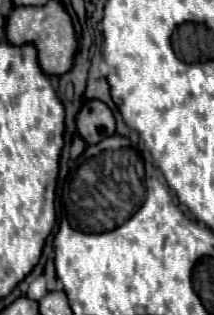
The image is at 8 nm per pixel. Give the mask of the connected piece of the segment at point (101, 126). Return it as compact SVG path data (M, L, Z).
M86 100L76 116L76 128L88 144L94 144L114 134L116 120L102 100Z

